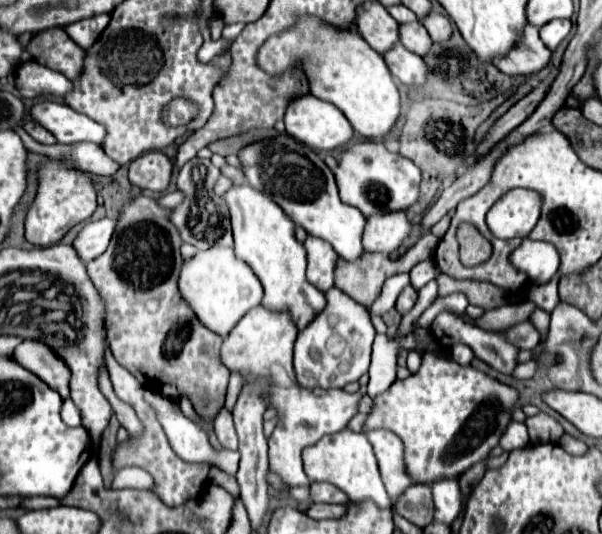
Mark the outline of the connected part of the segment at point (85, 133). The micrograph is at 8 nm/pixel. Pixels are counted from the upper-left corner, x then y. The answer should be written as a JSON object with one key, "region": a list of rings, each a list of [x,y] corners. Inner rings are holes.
{"region":[[[40,101],[32,107],[32,117],[36,119],[36,123],[40,123],[42,127],[48,127],[48,131],[58,139],[58,143],[80,143],[80,141],[92,141],[96,145],[104,143],[106,137],[106,127],[102,123],[96,123],[94,119],[86,117],[84,113],[74,111],[70,105],[62,103],[62,101]]]}

